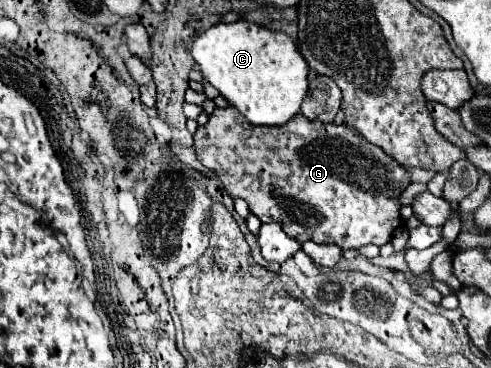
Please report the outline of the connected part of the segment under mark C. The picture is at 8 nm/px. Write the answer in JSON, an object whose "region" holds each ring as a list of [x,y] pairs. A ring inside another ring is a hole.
{"region":[[[247,21],[219,23],[195,39],[191,53],[205,81],[253,125],[285,125],[299,113],[307,95],[309,65],[287,33]]]}

